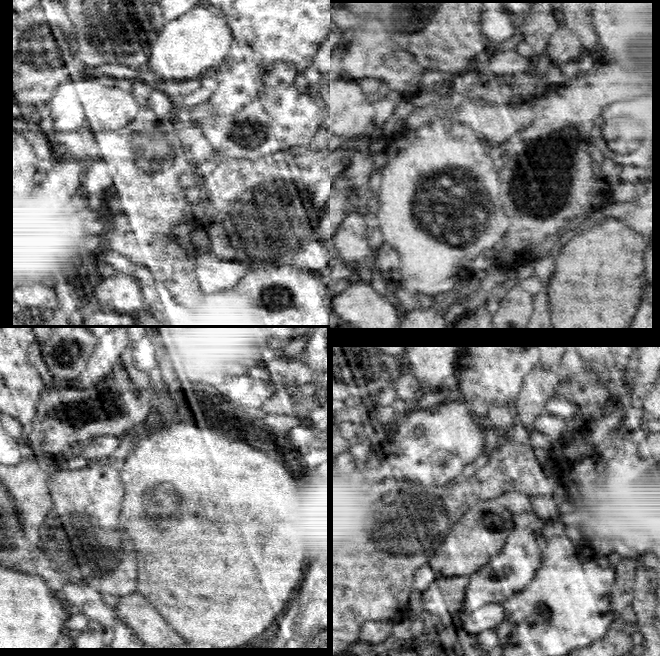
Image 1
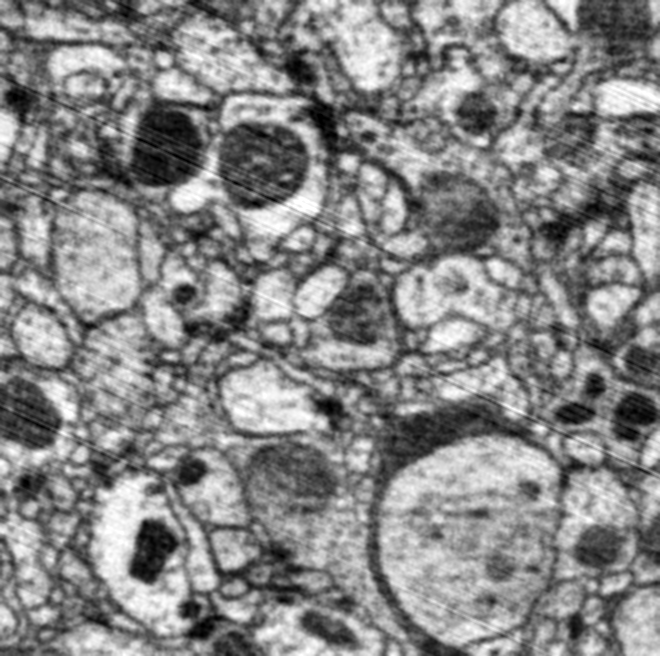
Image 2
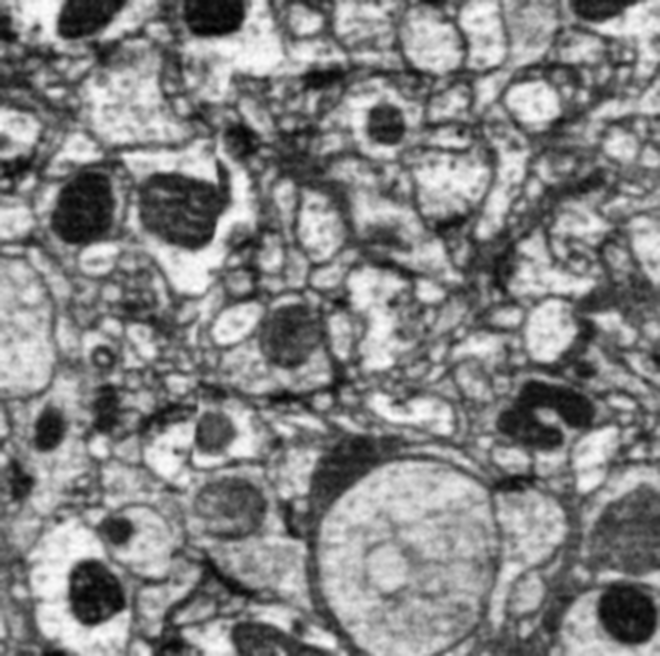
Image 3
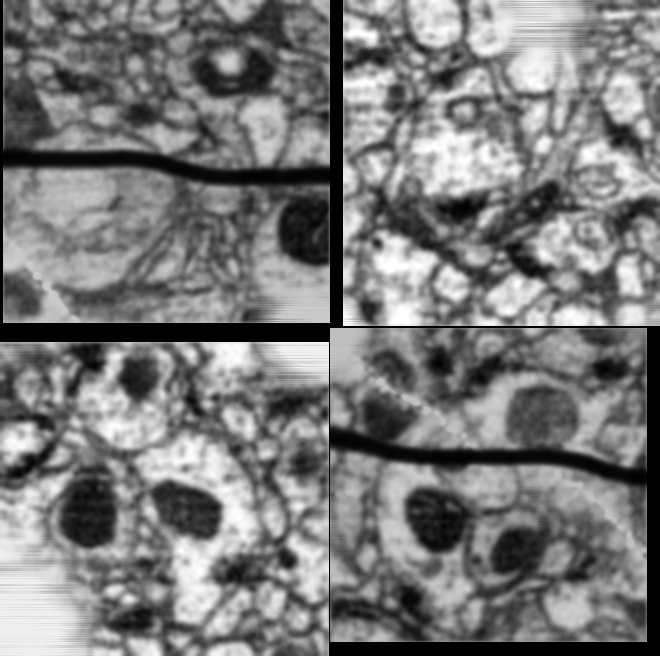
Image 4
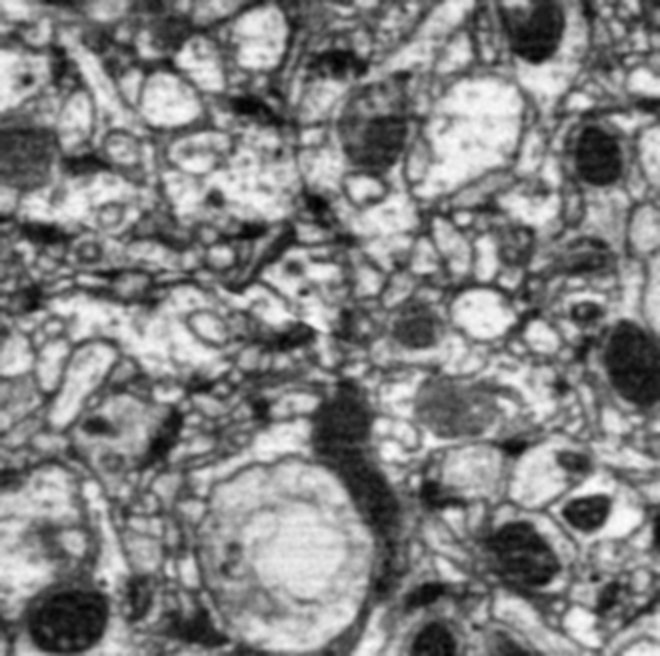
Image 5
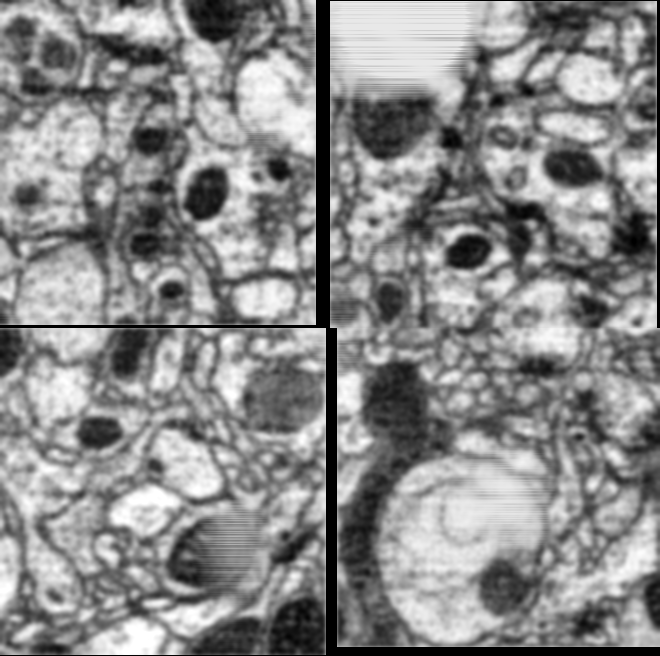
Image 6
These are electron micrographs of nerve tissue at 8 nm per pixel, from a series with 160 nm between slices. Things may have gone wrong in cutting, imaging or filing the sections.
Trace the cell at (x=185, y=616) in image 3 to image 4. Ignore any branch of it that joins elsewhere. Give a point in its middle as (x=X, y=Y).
(x=557, y=557)

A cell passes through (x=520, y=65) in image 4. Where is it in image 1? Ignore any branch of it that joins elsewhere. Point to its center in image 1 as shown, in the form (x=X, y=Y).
(x=83, y=104)

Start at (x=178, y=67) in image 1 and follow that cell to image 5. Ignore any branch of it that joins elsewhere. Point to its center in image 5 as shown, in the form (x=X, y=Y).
(x=262, y=34)

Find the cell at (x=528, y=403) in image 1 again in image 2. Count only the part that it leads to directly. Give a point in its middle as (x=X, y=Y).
(x=164, y=323)

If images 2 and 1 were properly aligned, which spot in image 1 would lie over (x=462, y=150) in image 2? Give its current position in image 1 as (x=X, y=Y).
(x=263, y=162)

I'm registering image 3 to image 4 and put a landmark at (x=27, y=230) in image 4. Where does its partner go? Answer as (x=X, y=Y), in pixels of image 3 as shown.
(x=342, y=611)

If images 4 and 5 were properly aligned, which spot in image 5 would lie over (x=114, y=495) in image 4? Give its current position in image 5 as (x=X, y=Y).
(x=570, y=140)

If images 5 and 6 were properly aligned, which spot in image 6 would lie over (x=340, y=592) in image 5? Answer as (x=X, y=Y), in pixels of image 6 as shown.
(x=409, y=577)

